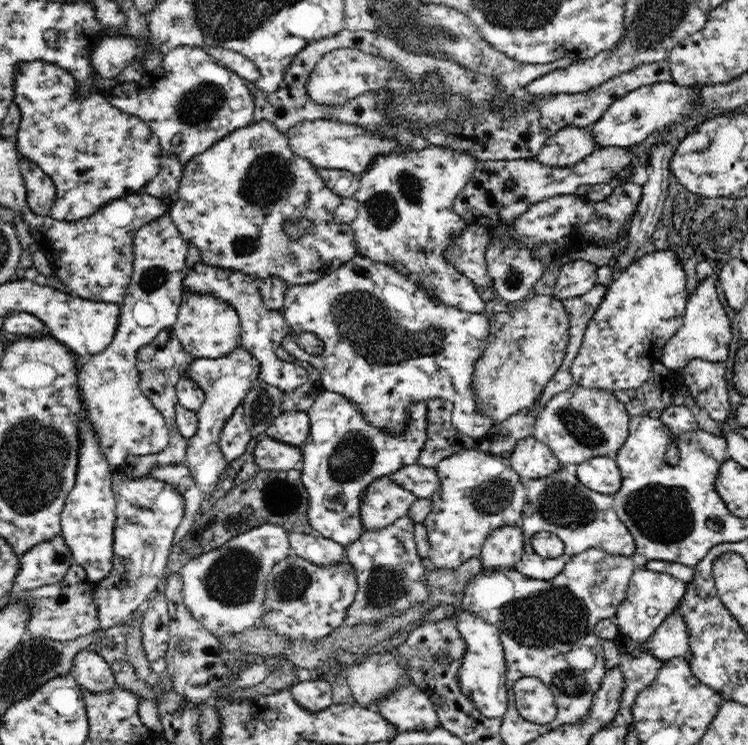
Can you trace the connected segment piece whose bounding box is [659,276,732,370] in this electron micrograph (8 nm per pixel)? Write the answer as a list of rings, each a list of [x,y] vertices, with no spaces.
[[[706,277],[703,281],[698,280],[696,289],[689,294],[682,327],[666,342],[659,361],[670,370],[683,368],[694,359],[725,362],[728,360],[730,342],[732,342],[730,318],[718,300],[716,278]]]

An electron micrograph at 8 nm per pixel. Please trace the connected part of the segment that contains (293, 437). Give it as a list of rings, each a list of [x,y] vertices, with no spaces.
[[[285,411],[277,416],[265,431],[270,438],[290,443],[290,446],[302,446],[307,439],[309,426],[307,412]]]

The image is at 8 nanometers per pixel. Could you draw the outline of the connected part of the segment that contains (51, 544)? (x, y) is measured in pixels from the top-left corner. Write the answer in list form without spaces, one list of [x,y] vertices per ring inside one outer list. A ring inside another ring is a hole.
[[[62,536],[34,546],[19,558],[22,568],[14,581],[14,589],[19,591],[56,584],[72,566],[72,551]]]

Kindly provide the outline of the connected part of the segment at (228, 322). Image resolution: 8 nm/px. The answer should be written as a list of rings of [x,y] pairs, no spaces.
[[[183,290],[178,319],[172,328],[182,348],[195,358],[222,358],[242,345],[239,314],[225,299],[214,295],[213,291],[199,294],[196,290]]]

